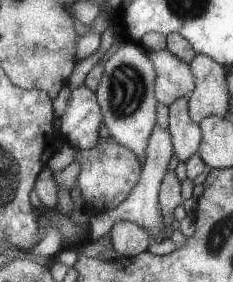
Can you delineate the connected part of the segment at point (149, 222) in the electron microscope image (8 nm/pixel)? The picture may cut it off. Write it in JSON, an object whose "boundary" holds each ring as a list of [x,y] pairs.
{"boundary":[[[156,124],[155,129],[148,141],[147,154],[143,163],[143,170],[140,175],[140,182],[132,189],[132,193],[126,199],[125,203],[117,206],[114,210],[107,210],[103,215],[93,215],[90,217],[90,238],[99,239],[109,232],[114,224],[118,221],[130,221],[138,223],[143,226],[152,235],[151,242],[163,241],[167,235],[167,227],[160,212],[158,204],[158,195],[160,192],[160,185],[167,172],[167,166],[171,161],[171,155],[174,153],[174,145],[172,142],[172,135],[168,128]]]}

